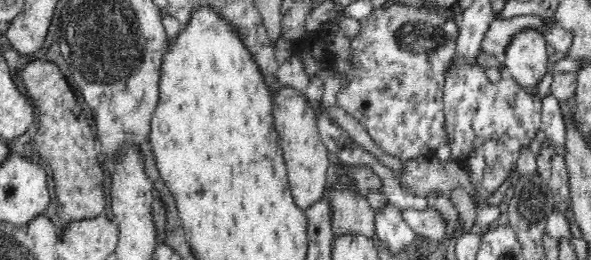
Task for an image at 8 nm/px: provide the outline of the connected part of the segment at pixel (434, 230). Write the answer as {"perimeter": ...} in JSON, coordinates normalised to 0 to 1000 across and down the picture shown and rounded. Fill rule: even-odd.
{"perimeter":[[[729,792],[719,804],[680,808],[680,842],[692,862],[692,873],[719,915],[743,923],[756,896],[756,854],[746,815]]]}

